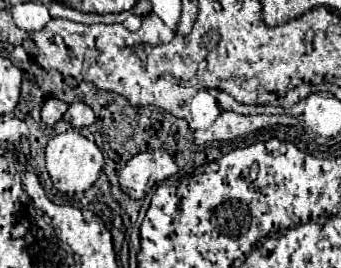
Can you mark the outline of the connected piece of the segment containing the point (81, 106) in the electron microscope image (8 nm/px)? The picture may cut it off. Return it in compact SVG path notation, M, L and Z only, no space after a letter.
M73 103L73 105L69 105L69 123L73 125L73 127L87 127L87 125L91 125L93 121L95 121L95 115L93 115L93 109L89 107L89 105L85 105L85 103Z

